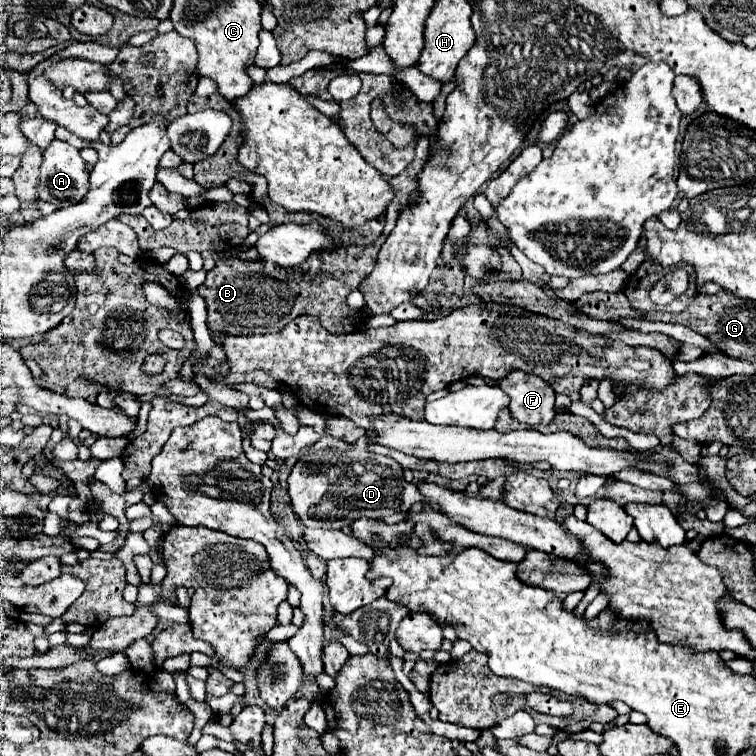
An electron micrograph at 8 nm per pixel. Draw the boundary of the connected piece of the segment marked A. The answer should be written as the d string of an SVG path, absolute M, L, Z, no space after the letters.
M54 138L42 152L40 200L52 202L58 208L80 202L88 190L84 166L86 162L74 146Z

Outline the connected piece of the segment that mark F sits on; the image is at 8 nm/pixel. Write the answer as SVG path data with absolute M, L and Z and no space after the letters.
M512 370L498 384L512 398L508 410L514 420L534 428L548 426L554 422L556 394L542 378L526 374L522 370Z

